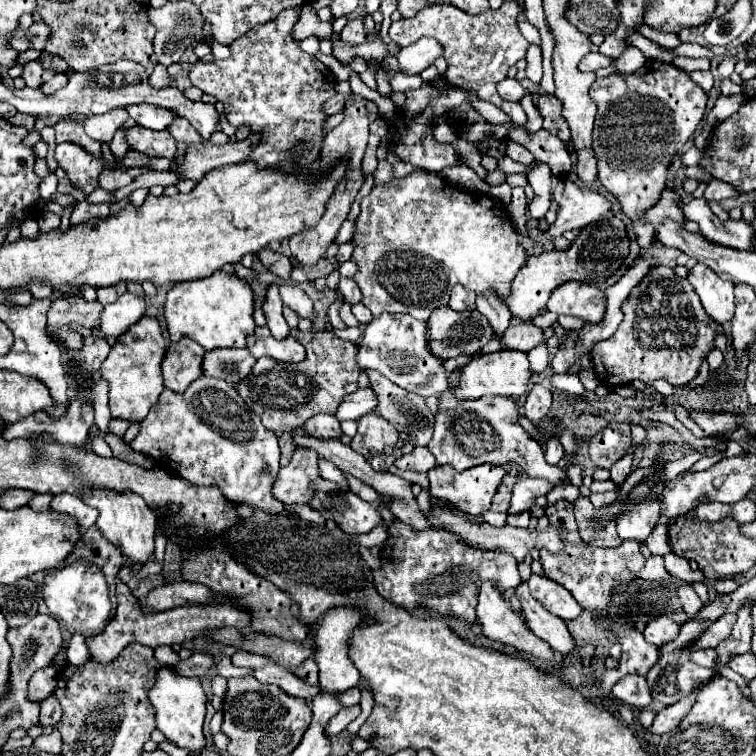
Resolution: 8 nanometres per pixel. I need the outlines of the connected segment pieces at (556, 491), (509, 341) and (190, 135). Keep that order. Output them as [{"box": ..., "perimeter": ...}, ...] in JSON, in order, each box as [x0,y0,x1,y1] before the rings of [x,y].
[{"box":[547,483,580,503],"perimeter":[[[571,483],[555,487],[547,494],[548,503],[554,503],[560,499],[565,499],[571,503],[580,495],[579,489]]]},{"box":[497,323,543,351],"perimeter":[[[511,323],[505,333],[501,337],[497,337],[501,341],[503,349],[519,349],[519,351],[531,351],[537,343],[541,343],[543,331],[537,329],[531,323]]]},{"box":[167,117,201,143],"perimeter":[[[175,117],[171,127],[167,127],[167,131],[177,139],[177,141],[185,141],[185,143],[201,143],[199,133],[191,127],[191,123],[185,117]]]}]

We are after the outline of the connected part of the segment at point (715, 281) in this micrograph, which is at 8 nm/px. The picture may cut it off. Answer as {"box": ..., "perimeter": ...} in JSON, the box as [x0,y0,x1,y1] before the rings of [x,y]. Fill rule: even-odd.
{"box":[687,263,733,323],"perimeter":[[[699,263],[689,269],[687,279],[693,285],[695,293],[701,297],[701,303],[711,319],[715,319],[717,323],[729,323],[733,319],[733,283],[721,281],[709,267],[703,267]]]}

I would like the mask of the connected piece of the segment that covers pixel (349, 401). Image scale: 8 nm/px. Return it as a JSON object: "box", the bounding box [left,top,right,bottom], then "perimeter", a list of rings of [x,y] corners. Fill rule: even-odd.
{"box":[335,387,375,421],"perimeter":[[[367,387],[367,389],[357,389],[355,393],[347,395],[347,397],[341,401],[335,417],[337,417],[339,421],[345,421],[345,419],[355,419],[355,421],[357,421],[357,419],[361,419],[363,415],[371,413],[373,409],[375,409],[375,393],[371,393],[369,387]]]}

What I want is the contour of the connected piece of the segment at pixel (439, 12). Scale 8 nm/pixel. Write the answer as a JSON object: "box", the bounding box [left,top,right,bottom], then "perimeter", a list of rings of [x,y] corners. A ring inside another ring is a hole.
{"box":[389,1,529,125],"perimeter":[[[505,1],[501,9],[487,9],[479,15],[465,15],[465,11],[459,11],[451,5],[431,5],[419,11],[419,15],[413,19],[399,19],[397,23],[391,23],[389,37],[399,47],[407,47],[421,37],[437,39],[443,45],[445,59],[449,63],[449,69],[445,73],[445,79],[449,83],[473,89],[481,99],[491,101],[501,111],[505,111],[517,125],[525,125],[527,115],[523,107],[519,103],[507,103],[497,95],[499,79],[507,77],[509,67],[523,59],[529,47],[529,43],[517,27],[517,13],[519,5],[515,1]]]}

